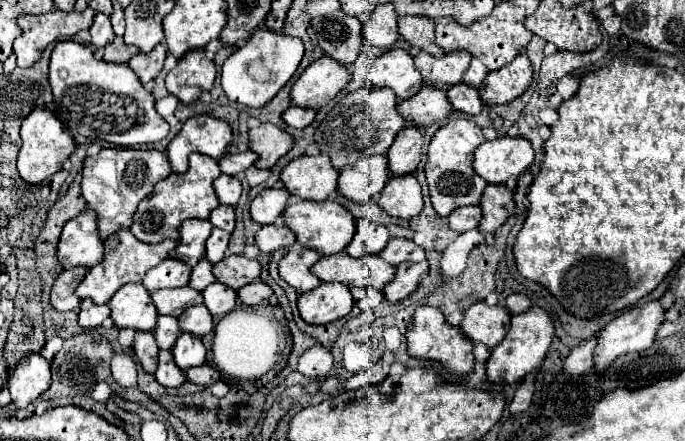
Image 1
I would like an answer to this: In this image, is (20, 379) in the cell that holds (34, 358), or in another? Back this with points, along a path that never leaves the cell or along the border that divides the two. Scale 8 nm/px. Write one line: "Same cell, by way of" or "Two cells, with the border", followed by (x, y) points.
Same cell, by way of (28, 373)

